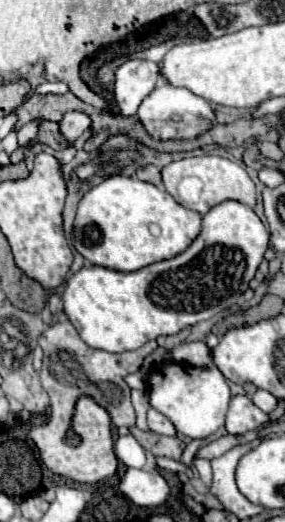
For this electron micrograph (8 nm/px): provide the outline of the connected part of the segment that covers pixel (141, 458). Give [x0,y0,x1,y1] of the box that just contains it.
[115,437,145,469]

